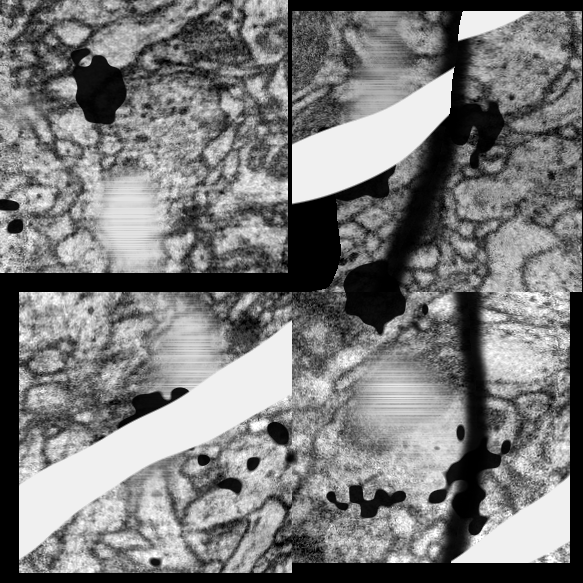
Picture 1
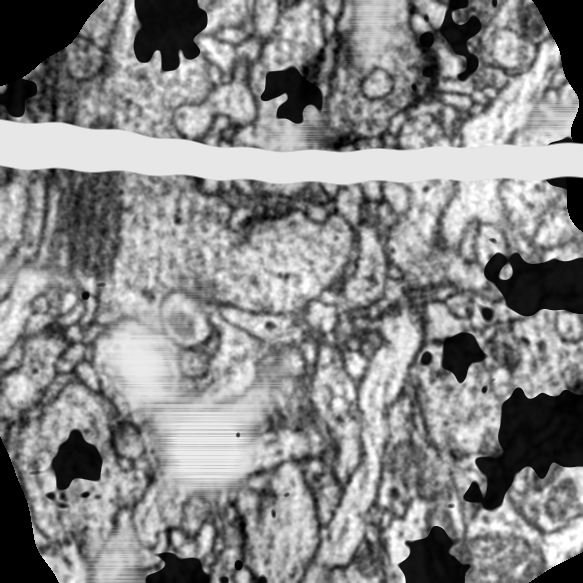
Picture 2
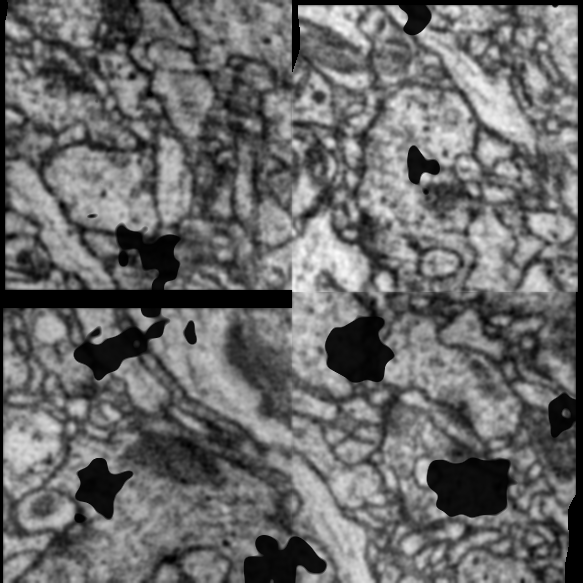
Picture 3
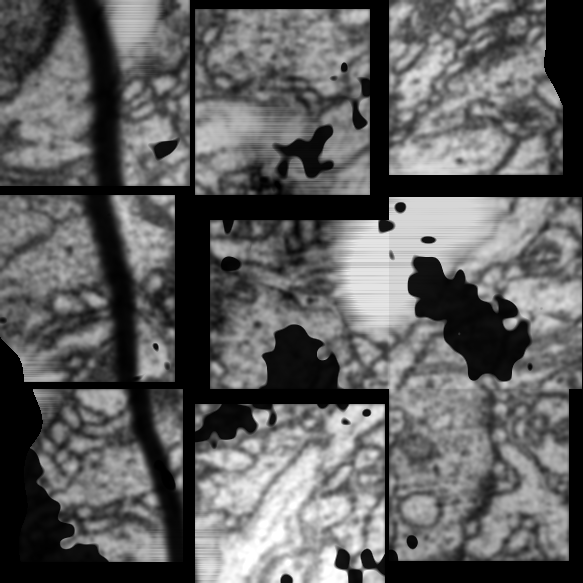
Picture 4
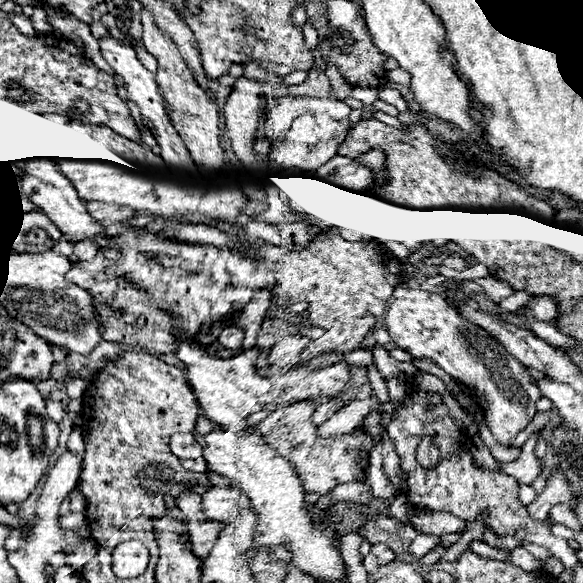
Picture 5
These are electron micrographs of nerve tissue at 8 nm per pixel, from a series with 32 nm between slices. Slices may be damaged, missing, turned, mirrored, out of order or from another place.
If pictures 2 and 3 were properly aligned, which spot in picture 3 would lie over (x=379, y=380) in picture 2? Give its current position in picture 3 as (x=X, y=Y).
(x=459, y=59)

